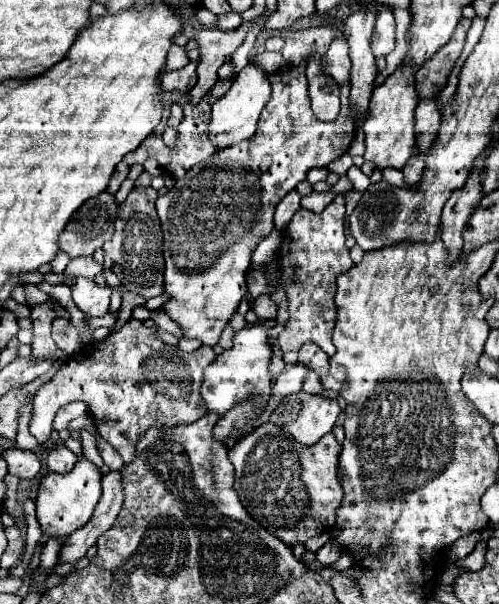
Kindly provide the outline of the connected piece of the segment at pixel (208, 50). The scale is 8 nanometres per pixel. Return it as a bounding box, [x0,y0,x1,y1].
[191,23,251,105]

